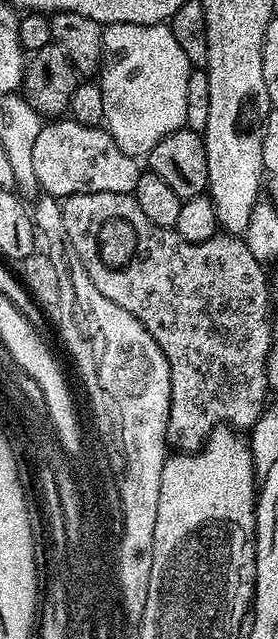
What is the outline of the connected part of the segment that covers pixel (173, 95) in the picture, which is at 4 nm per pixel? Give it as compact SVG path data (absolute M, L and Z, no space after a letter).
M167 23L106 26L103 51L107 58L97 81L104 104L103 125L125 155L146 158L161 139L186 126L185 102L193 66Z

